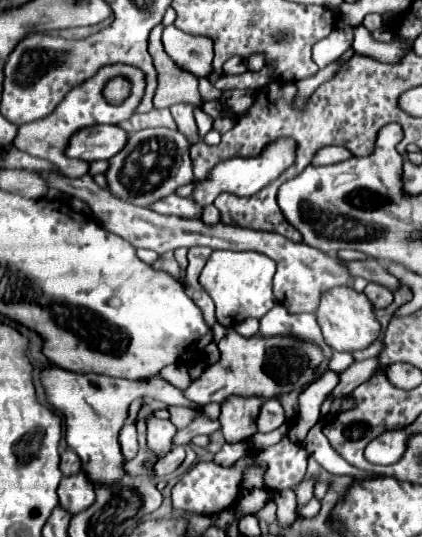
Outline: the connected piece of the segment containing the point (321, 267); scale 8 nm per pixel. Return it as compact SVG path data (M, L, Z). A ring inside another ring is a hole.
M41 172L43 176L49 176L53 180L53 188L69 194L73 198L81 198L87 202L93 210L95 220L105 230L129 240L133 248L149 248L159 254L173 252L177 248L193 248L193 246L209 246L213 250L253 250L259 254L269 256L277 264L277 276L273 278L273 294L279 304L283 304L289 312L315 312L321 300L321 294L335 288L335 286L351 286L353 278L343 266L343 262L337 256L323 254L317 248L311 248L303 242L293 242L277 232L261 232L253 228L237 228L229 224L215 224L207 226L201 220L187 220L179 216L163 216L149 208L129 204L127 200L121 200L109 192L109 188L101 188L95 184L91 174L85 174L81 178L63 178L53 172Z

